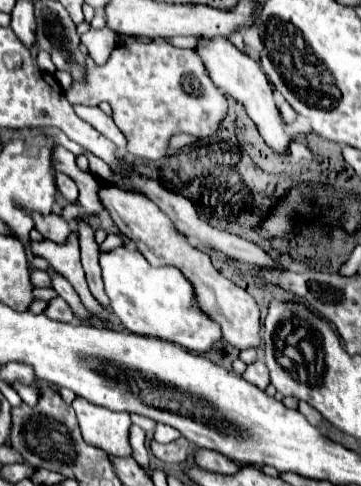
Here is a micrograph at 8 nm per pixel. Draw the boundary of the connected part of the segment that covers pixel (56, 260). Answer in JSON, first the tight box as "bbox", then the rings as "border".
{"bbox":[29,231,109,319],"border":[[[71,231],[71,235],[63,241],[63,243],[55,243],[49,239],[43,241],[31,241],[29,249],[35,257],[43,257],[47,259],[47,263],[61,273],[71,285],[73,289],[79,293],[83,305],[93,311],[97,317],[101,319],[109,319],[109,311],[105,311],[95,297],[91,295],[91,291],[87,289],[87,281],[85,281],[85,273],[79,261],[79,241],[77,241],[77,231]]]}

